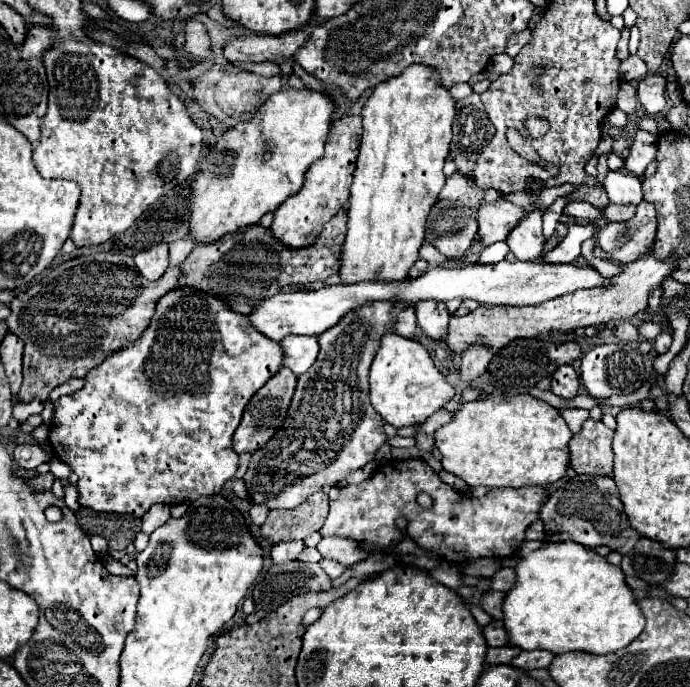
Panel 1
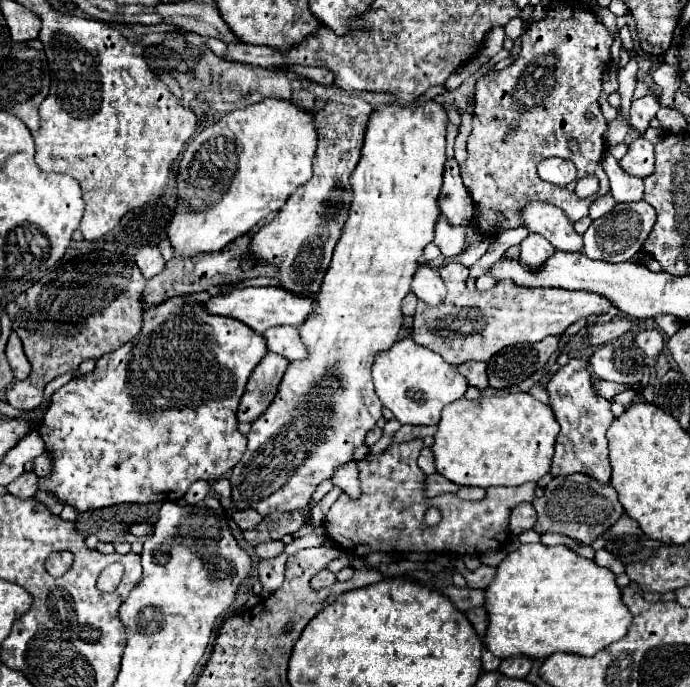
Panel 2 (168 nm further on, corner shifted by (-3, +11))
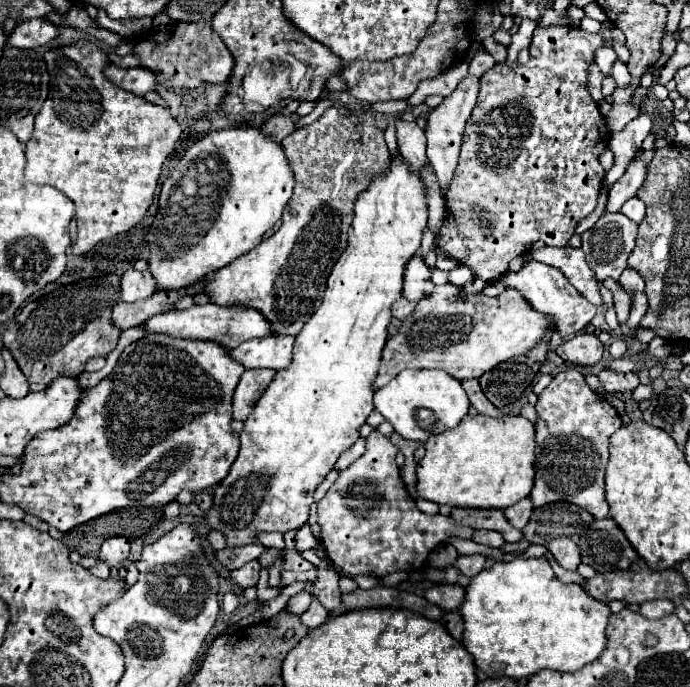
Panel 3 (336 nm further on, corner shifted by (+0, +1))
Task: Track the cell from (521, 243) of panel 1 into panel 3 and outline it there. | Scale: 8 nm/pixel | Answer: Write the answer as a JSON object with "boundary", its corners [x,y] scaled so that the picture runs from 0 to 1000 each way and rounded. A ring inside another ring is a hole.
{"boundary":[[[772,377],[761,380],[761,389],[752,397],[741,397],[735,394],[726,409],[732,412],[732,418],[743,418],[749,424],[758,424],[758,429],[767,435],[767,441],[772,441],[772,450],[787,456],[790,461],[796,461],[801,467],[804,482],[813,491],[825,491],[833,488],[836,482],[848,479],[848,473],[857,470],[865,447],[859,447],[822,406],[813,394],[807,394],[804,389],[778,383]]]}

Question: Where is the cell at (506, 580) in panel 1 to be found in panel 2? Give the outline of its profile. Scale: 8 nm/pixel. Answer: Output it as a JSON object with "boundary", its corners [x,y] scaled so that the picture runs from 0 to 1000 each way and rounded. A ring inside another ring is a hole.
{"boundary":[[[696,822],[690,831],[675,834],[675,849],[684,857],[704,857],[716,846],[716,837],[719,837],[719,825]]]}

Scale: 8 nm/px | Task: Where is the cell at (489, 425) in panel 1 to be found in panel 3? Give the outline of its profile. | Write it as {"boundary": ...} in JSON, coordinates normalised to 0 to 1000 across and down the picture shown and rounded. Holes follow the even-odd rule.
{"boundary":[[[752,604],[729,607],[674,607],[657,627],[628,633],[616,645],[616,665],[604,674],[604,718],[607,723],[633,735],[671,738],[671,741],[732,741],[767,721],[772,712],[772,616]]]}

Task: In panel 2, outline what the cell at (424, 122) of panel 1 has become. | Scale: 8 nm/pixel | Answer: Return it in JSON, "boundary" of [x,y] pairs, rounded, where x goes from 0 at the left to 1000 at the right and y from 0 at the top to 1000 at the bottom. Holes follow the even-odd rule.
{"boundary":[[[629,144],[594,153],[557,150],[539,162],[525,229],[507,255],[513,281],[507,316],[470,400],[458,459],[435,476],[435,488],[446,502],[446,520],[420,528],[400,572],[400,584],[394,584],[394,590],[365,616],[359,654],[330,691],[342,741],[368,741],[377,750],[438,741],[449,732],[461,703],[478,697],[487,680],[513,665],[513,656],[530,642],[530,630],[554,607],[554,587],[542,572],[536,537],[542,517],[577,496],[577,482],[586,464],[580,441],[594,426],[594,412],[606,392],[612,362],[629,348],[629,325],[638,313],[635,284],[646,240],[649,176],[643,153]]]}

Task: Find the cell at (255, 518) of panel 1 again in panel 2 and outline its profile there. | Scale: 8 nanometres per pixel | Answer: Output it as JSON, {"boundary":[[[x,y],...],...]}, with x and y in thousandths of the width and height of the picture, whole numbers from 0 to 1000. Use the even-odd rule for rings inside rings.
{"boundary":[[[354,741],[354,744],[342,744],[342,747],[339,747],[339,755],[342,755],[342,761],[345,761],[351,770],[362,770],[362,767],[368,767],[374,758],[380,758],[380,750],[371,747],[368,741]]]}

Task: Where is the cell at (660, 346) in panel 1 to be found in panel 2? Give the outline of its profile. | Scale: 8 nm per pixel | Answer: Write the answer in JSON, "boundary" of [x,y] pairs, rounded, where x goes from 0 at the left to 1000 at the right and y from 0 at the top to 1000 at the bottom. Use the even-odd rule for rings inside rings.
{"boundary":[[[951,482],[951,485],[925,485],[922,488],[922,502],[939,520],[951,520],[951,517],[957,517],[957,511],[962,505],[962,488],[957,482]]]}

